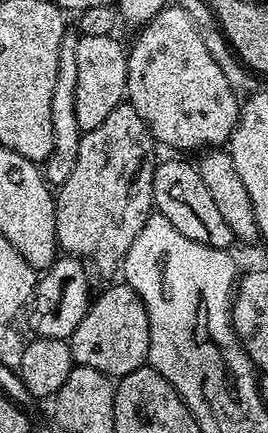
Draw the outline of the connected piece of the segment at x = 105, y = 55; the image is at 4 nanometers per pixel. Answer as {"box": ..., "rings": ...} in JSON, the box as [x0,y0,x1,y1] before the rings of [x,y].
{"box":[74,35,128,133],"rings":[[[115,35],[102,38],[81,36],[78,42],[78,80],[74,94],[74,113],[81,133],[102,126],[102,121],[125,99],[128,86],[128,54]]]}

